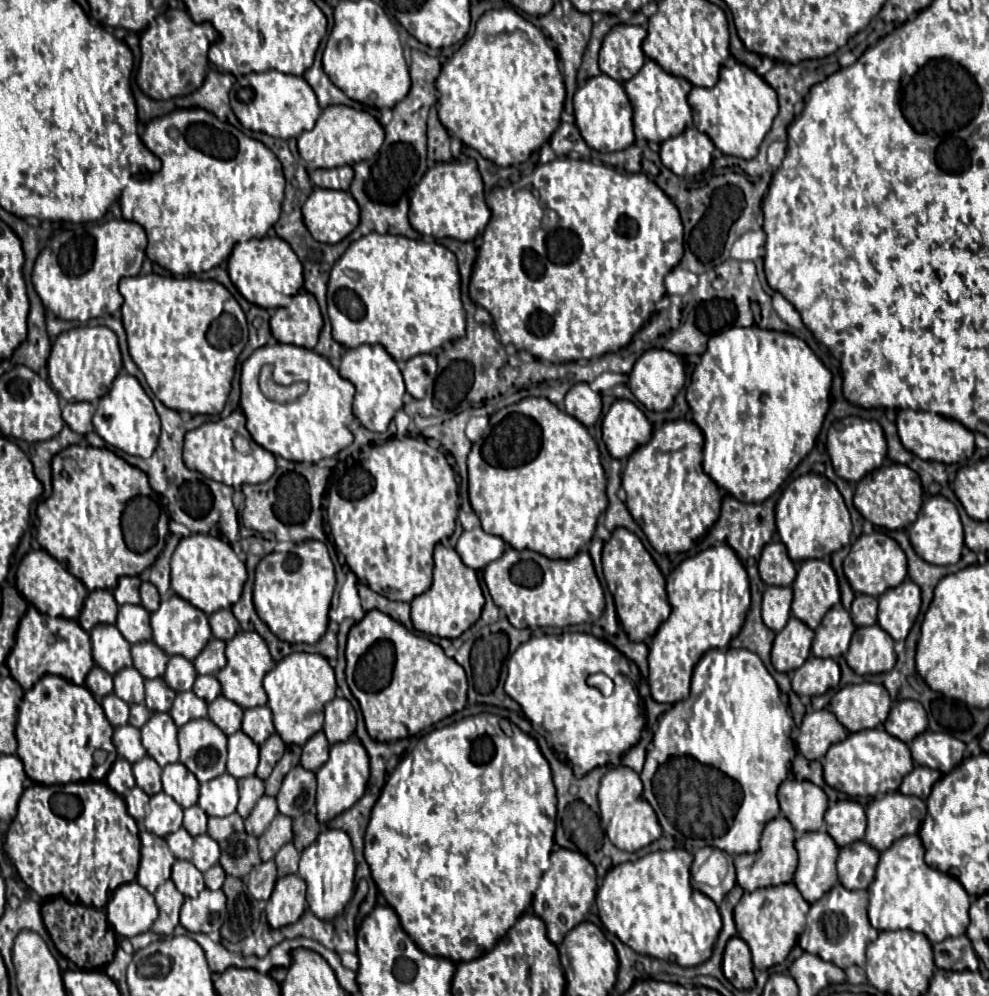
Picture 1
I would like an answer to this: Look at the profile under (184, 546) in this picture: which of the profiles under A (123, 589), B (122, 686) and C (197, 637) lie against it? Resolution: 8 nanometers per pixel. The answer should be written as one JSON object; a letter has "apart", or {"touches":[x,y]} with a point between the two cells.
{"A":"apart","B":"apart","C":{"touches":[190,602]}}

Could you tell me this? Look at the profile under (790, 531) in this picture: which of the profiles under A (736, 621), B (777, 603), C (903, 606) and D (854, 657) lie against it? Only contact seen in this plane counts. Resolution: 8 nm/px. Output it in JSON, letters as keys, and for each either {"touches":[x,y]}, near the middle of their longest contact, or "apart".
{"A":"apart","B":"apart","C":"apart","D":"apart"}

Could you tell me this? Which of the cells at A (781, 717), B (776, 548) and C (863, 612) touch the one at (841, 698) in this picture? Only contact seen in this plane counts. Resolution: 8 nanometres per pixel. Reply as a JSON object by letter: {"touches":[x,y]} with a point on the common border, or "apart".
{"A":"apart","B":"apart","C":"apart"}

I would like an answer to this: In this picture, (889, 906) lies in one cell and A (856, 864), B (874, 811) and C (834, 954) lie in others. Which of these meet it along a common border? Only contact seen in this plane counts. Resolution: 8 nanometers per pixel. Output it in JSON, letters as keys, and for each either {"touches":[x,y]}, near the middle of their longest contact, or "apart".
{"A":{"touches":[875,870]},"B":{"touches":[898,838]},"C":{"touches":[867,913]}}

